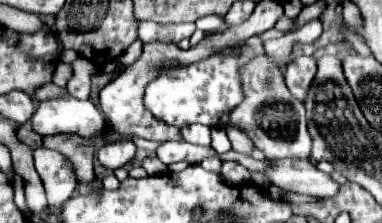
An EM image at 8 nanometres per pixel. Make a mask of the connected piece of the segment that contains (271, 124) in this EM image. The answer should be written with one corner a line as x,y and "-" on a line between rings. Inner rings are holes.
265,55
245,65
241,77
245,85
245,103
241,103
241,107
237,107
233,115
229,115
229,125
243,129
267,159
309,159
311,139
307,133
305,107
303,103
297,103
293,95
289,95
289,89
285,87
283,75
279,73
277,65
-
265,79
271,81
269,87
263,85

